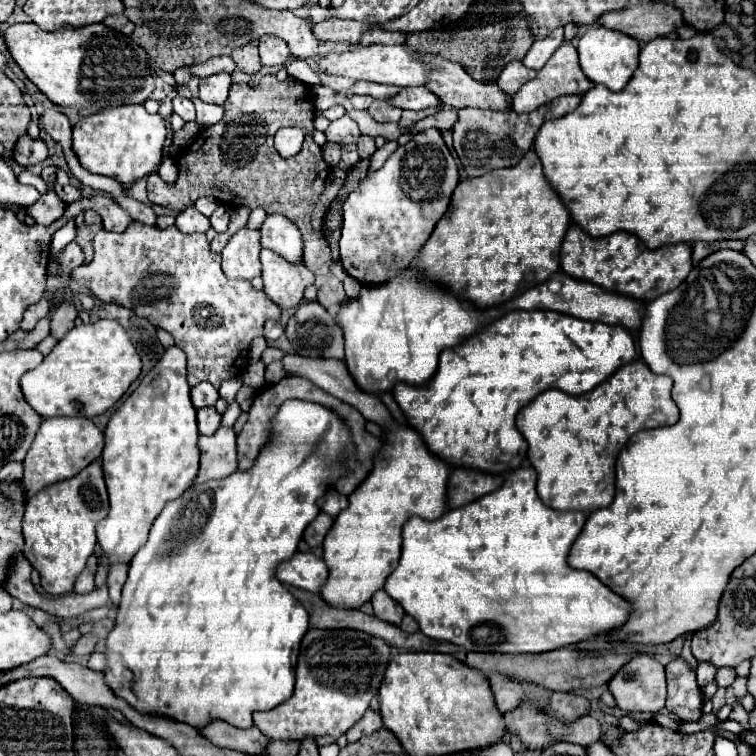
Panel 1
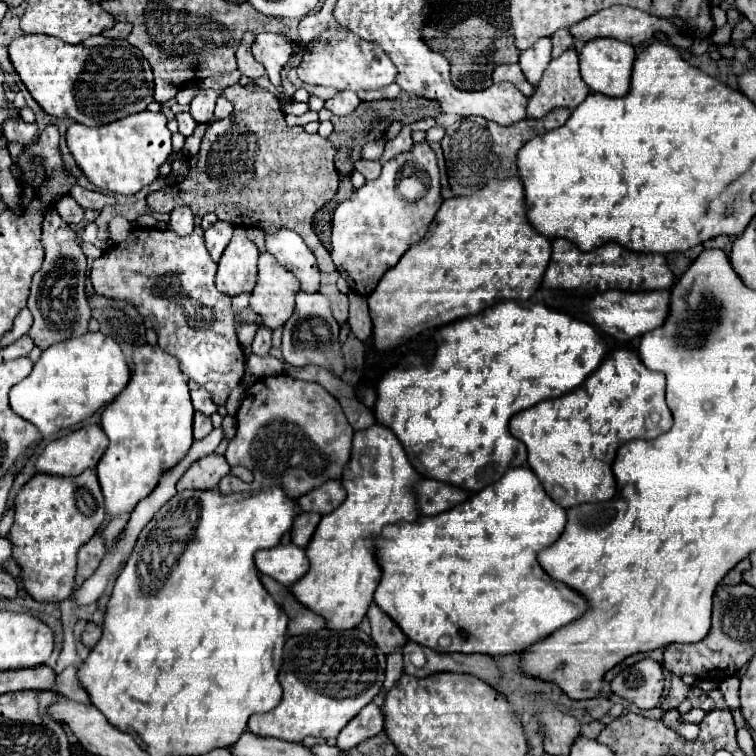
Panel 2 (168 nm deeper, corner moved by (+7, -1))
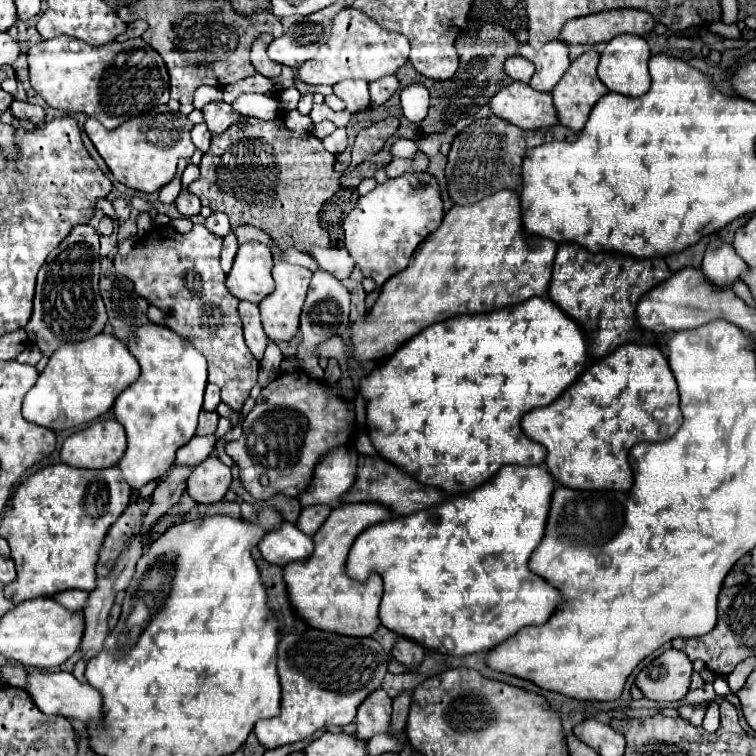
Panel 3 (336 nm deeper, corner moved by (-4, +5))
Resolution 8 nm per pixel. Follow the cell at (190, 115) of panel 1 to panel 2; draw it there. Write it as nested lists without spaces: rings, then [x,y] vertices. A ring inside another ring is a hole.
[[[178,112],[176,114],[176,120],[178,120],[178,130],[184,134],[184,136],[190,136],[196,128],[196,120],[190,116],[190,112]]]

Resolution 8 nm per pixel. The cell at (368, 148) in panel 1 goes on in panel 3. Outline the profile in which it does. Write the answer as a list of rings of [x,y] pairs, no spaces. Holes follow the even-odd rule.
[[[401,138],[401,140],[397,140],[397,142],[393,144],[391,152],[393,152],[393,156],[399,156],[399,158],[409,158],[409,160],[411,160],[411,158],[415,158],[415,156],[417,156],[419,148],[417,148],[417,144],[415,144],[415,142]]]

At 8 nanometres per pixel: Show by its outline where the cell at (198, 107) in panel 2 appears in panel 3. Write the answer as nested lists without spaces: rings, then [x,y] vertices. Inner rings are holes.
[[[225,102],[207,104],[203,108],[203,114],[205,114],[205,122],[207,122],[207,128],[211,130],[211,134],[223,134],[225,130],[229,130],[229,126],[239,124],[239,120],[243,118]]]

